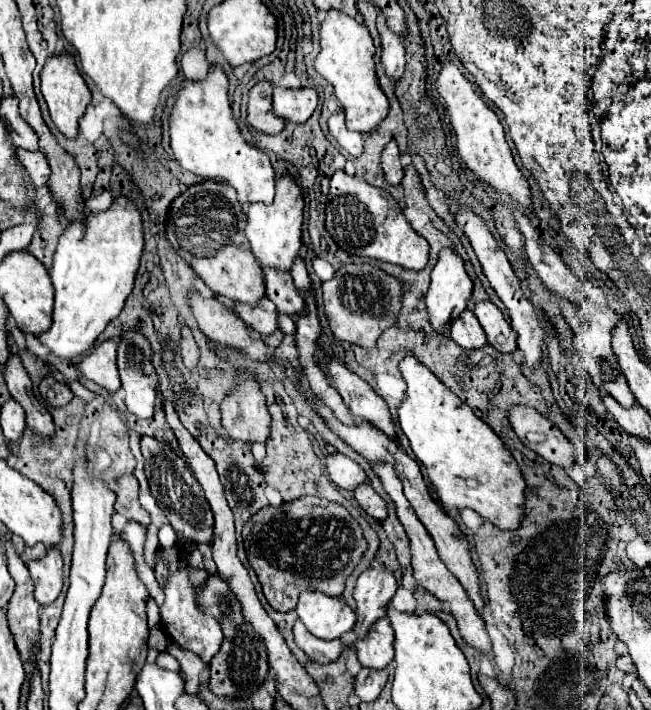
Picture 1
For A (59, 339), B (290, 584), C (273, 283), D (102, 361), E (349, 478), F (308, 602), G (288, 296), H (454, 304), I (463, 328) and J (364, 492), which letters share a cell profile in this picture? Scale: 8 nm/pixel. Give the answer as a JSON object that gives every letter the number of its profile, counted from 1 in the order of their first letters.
{"A":1,"B":2,"C":3,"D":4,"E":5,"F":6,"G":3,"H":7,"I":8,"J":9}

